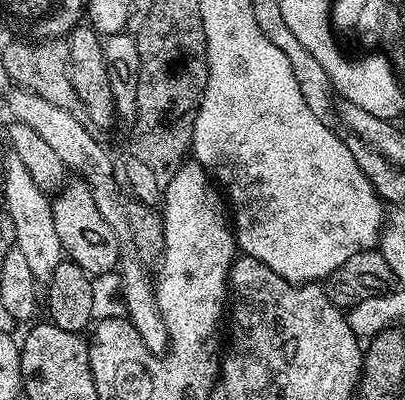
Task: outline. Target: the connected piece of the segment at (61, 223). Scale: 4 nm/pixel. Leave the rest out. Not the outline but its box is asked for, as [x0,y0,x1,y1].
[51,178,120,278]

